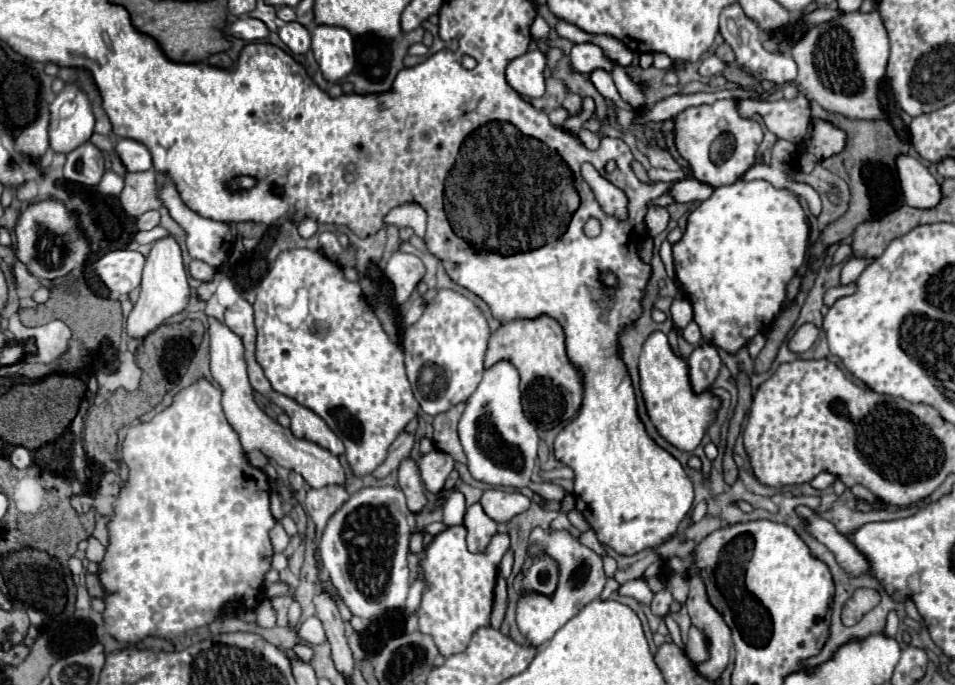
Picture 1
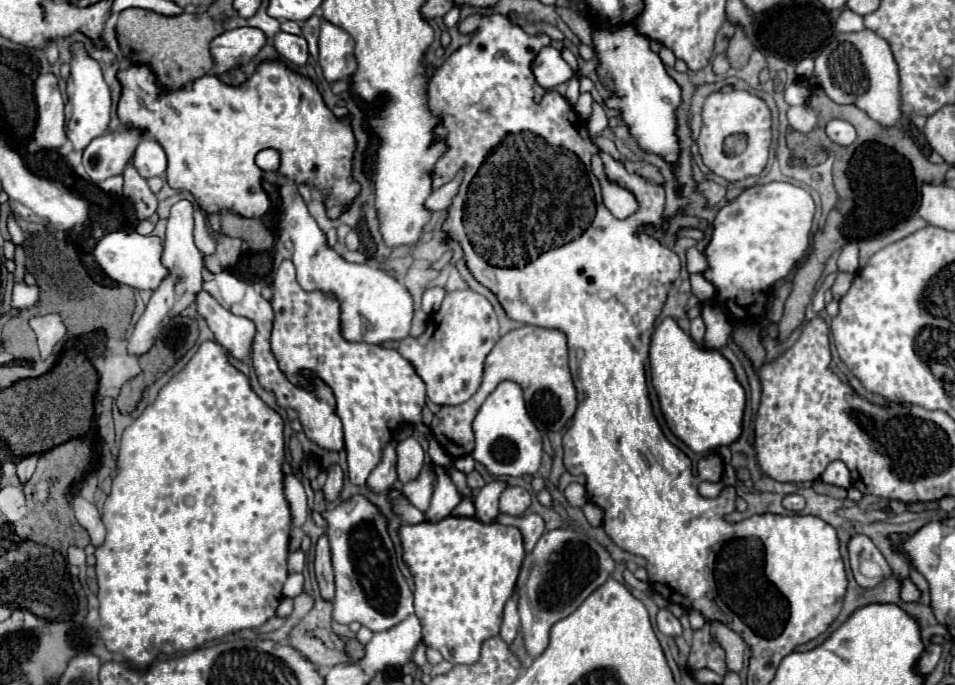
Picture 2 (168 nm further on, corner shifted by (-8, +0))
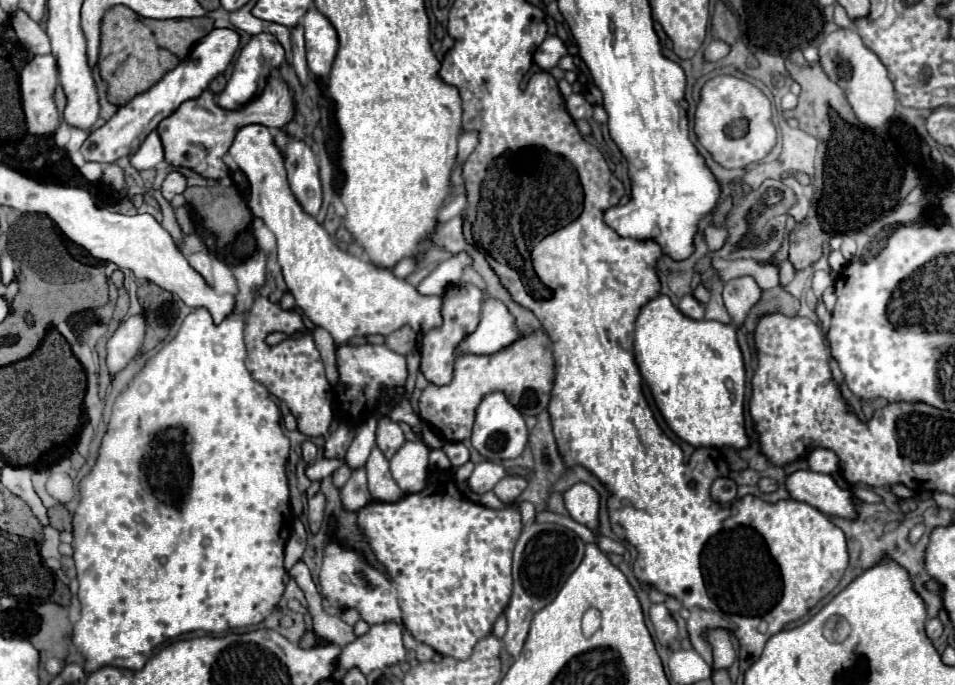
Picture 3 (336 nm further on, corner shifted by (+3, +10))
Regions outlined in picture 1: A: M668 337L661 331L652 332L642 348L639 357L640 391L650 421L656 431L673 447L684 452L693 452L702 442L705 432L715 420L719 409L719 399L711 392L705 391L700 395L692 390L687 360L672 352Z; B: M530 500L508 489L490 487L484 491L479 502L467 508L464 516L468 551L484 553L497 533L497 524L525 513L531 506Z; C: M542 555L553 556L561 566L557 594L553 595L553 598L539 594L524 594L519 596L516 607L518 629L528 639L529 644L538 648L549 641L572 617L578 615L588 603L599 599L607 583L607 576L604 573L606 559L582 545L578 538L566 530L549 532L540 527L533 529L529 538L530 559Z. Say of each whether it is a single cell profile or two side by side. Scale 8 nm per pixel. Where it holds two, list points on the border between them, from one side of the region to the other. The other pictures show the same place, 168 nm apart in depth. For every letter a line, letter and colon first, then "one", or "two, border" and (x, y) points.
A: one
B: two, border (479, 502), (483, 512), (496, 524)
C: one

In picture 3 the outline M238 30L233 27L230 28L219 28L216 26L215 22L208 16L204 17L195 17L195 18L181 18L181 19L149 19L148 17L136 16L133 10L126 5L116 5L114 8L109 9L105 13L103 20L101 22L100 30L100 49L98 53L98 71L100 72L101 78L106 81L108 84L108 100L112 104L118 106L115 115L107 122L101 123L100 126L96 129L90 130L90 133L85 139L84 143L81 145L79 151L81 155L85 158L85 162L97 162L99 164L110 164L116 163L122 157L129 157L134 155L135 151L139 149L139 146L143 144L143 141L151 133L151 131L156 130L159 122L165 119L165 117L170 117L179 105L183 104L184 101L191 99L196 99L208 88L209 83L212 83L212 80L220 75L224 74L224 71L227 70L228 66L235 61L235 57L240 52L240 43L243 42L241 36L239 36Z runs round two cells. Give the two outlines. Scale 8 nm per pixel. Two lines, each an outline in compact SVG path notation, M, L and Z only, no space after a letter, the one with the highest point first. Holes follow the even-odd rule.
M116 5L101 22L98 71L108 84L108 100L125 105L156 85L166 73L186 60L195 44L216 27L208 16L181 19L149 19L136 16L126 5Z
M214 27L198 44L195 44L195 48L192 48L186 60L181 61L170 73L166 73L156 85L125 105L118 106L115 115L107 122L101 123L98 128L90 130L87 139L81 145L79 151L85 162L104 165L134 155L147 135L156 130L160 121L170 117L184 101L199 97L216 76L224 74L240 52L240 43L243 39L239 35L238 30L233 27Z

